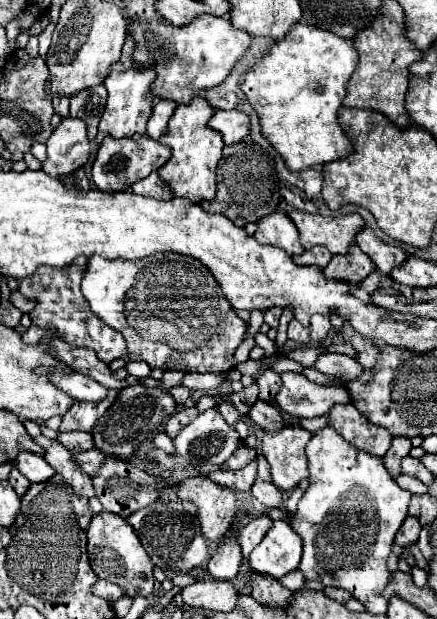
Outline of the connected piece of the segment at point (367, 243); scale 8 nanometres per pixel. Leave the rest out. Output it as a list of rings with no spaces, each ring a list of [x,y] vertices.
[[[363,227],[363,231],[357,233],[357,245],[371,257],[381,273],[391,273],[407,259],[407,253],[403,249],[383,243],[369,227]]]

